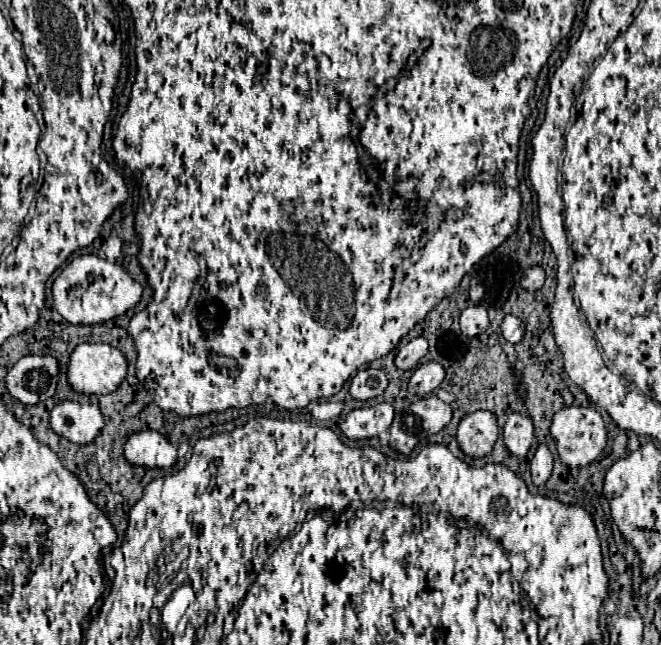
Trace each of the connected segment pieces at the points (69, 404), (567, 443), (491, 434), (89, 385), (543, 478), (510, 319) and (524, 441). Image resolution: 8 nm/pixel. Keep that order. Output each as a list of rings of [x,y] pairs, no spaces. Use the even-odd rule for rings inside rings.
[[[62,401],[50,413],[50,427],[72,443],[86,445],[96,439],[104,427],[104,415],[98,405],[88,401]]]
[[[576,405],[560,409],[552,419],[550,433],[556,439],[560,461],[566,463],[568,467],[582,467],[592,463],[606,447],[606,427],[604,427],[602,415],[596,409],[586,409]]]
[[[474,411],[458,425],[458,443],[470,457],[484,457],[498,439],[498,419],[492,411]]]
[[[82,343],[70,355],[68,383],[86,395],[112,393],[126,379],[128,363],[122,351],[106,343]]]
[[[542,443],[536,449],[534,459],[530,461],[530,473],[532,473],[532,481],[536,487],[542,487],[548,481],[548,477],[552,473],[552,461],[554,461],[554,457],[552,457],[548,445]]]
[[[506,315],[500,327],[502,327],[504,339],[510,341],[510,343],[518,343],[522,339],[522,335],[524,335],[524,321],[520,317],[516,317],[516,315]]]
[[[512,413],[504,423],[504,443],[516,457],[526,457],[534,437],[534,425],[528,415]]]

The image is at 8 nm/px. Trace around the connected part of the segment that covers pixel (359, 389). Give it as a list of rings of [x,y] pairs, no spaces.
[[[362,369],[350,381],[350,395],[358,401],[368,401],[380,397],[388,387],[388,377],[380,369]]]

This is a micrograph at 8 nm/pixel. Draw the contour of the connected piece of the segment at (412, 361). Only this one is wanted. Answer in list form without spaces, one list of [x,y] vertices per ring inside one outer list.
[[[424,337],[412,339],[408,345],[400,347],[400,351],[396,355],[396,367],[404,369],[404,371],[414,369],[420,363],[420,359],[426,355],[426,351],[428,351],[428,341]]]

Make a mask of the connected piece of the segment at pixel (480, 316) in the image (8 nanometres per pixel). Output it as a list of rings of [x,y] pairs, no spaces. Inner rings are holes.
[[[482,305],[466,307],[460,313],[460,327],[462,327],[462,335],[466,335],[466,337],[476,337],[476,335],[484,333],[488,329],[488,325],[490,325],[488,313]]]

